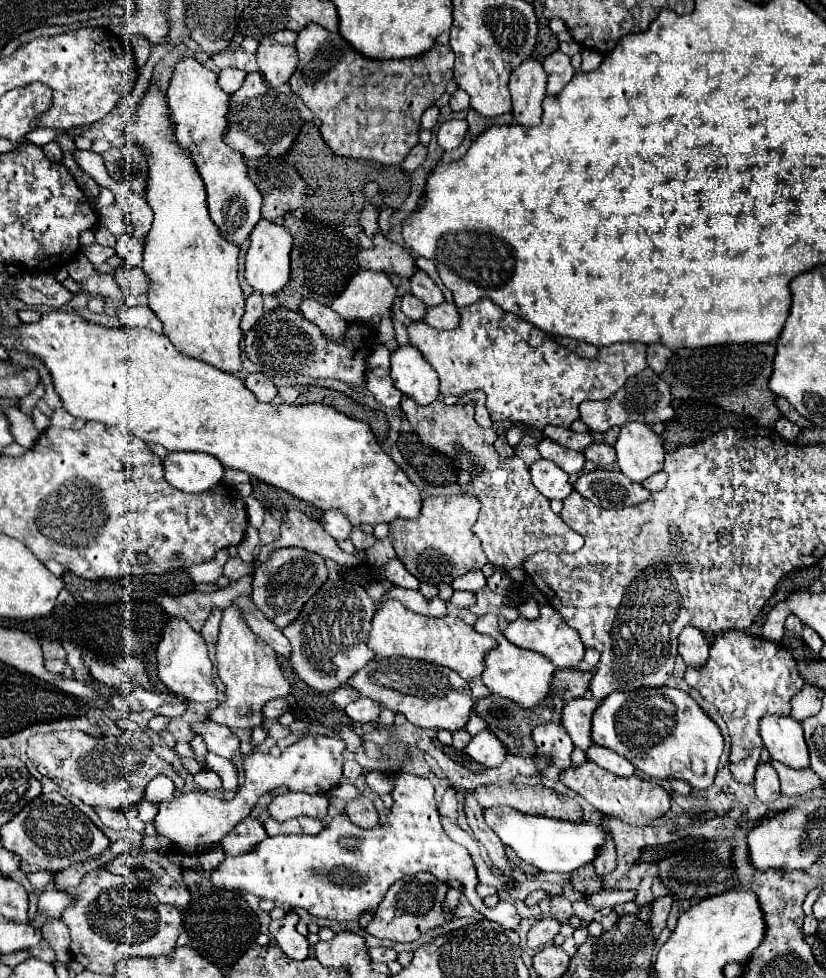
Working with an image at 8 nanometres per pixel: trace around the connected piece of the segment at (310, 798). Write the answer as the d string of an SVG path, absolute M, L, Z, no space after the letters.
M285 792L275 796L269 804L271 818L275 820L289 820L297 816L311 816L311 818L325 818L327 816L329 798L325 794L301 794L301 792Z

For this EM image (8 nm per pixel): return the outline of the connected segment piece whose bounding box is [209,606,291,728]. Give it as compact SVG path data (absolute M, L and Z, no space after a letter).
M229 606L223 610L223 618L221 618L221 630L219 630L219 640L217 640L217 674L219 680L225 686L225 700L221 702L209 715L209 720L229 728L255 728L255 726L263 726L265 716L263 716L263 706L273 700L273 698L281 698L289 694L289 684L281 674L279 662L277 662L277 654L273 652L273 648L269 648L261 638L257 638L249 626L241 620L241 612L235 606Z

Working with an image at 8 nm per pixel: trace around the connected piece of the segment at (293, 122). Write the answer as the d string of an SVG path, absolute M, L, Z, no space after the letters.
M259 72L247 74L243 86L231 96L227 120L229 132L225 136L225 142L249 160L261 156L285 156L303 126L295 94L289 88L281 90L267 86L265 80L261 80Z

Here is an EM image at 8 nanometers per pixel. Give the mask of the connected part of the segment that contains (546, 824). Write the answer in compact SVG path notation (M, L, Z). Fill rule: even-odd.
M493 806L483 810L483 818L489 828L509 846L523 862L533 864L541 872L573 872L593 858L599 852L599 846L605 842L603 828L593 822L563 822L555 818L521 814L509 806Z

